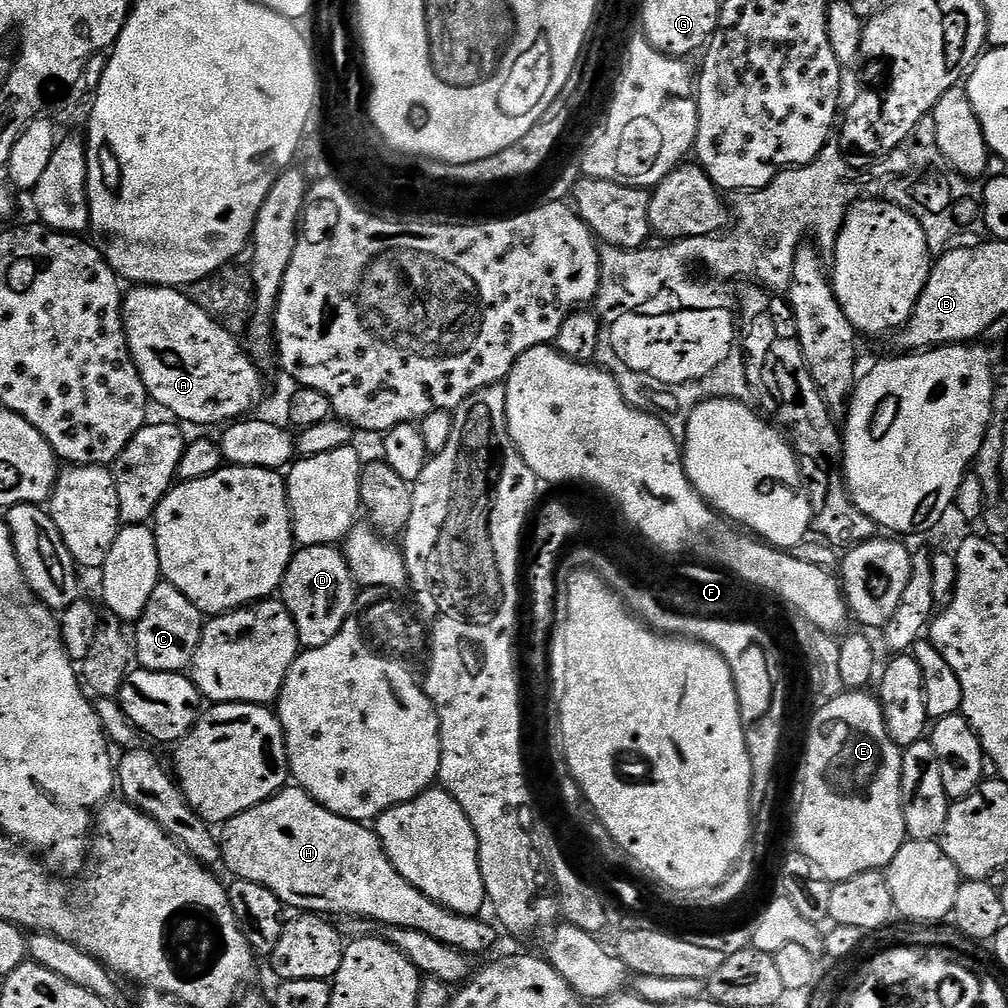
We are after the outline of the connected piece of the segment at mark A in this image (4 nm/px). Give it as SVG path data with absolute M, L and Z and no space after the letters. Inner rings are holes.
M138 284L129 287L122 296L124 333L128 349L153 405L161 404L173 412L177 421L188 424L220 424L239 421L260 400L264 384L260 381L257 361L239 344L233 333L227 332L213 316L208 316L200 305L179 288L161 288L155 284Z

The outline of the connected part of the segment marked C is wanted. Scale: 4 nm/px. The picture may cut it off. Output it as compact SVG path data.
M157 584L154 594L150 594L146 602L143 614L134 624L134 656L139 667L155 672L184 672L196 655L205 623L205 617L194 606L194 602L186 598L186 594L182 594L173 584Z

